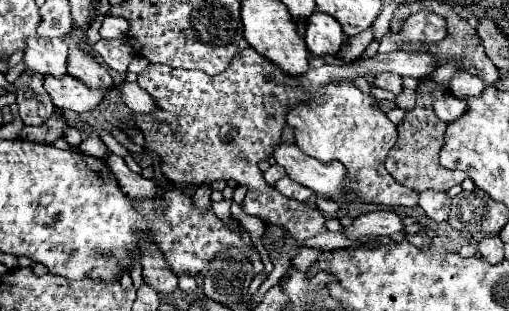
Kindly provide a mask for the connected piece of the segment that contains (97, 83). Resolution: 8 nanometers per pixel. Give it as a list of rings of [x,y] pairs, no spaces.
[[[73,30],[63,38],[69,46],[67,72],[91,88],[109,88],[113,84],[109,72],[97,62],[97,58],[87,56],[87,52],[79,52],[79,32]]]

